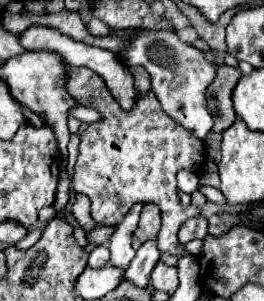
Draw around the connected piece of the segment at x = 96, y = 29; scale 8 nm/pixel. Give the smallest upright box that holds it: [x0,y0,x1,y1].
[87,18,111,36]

